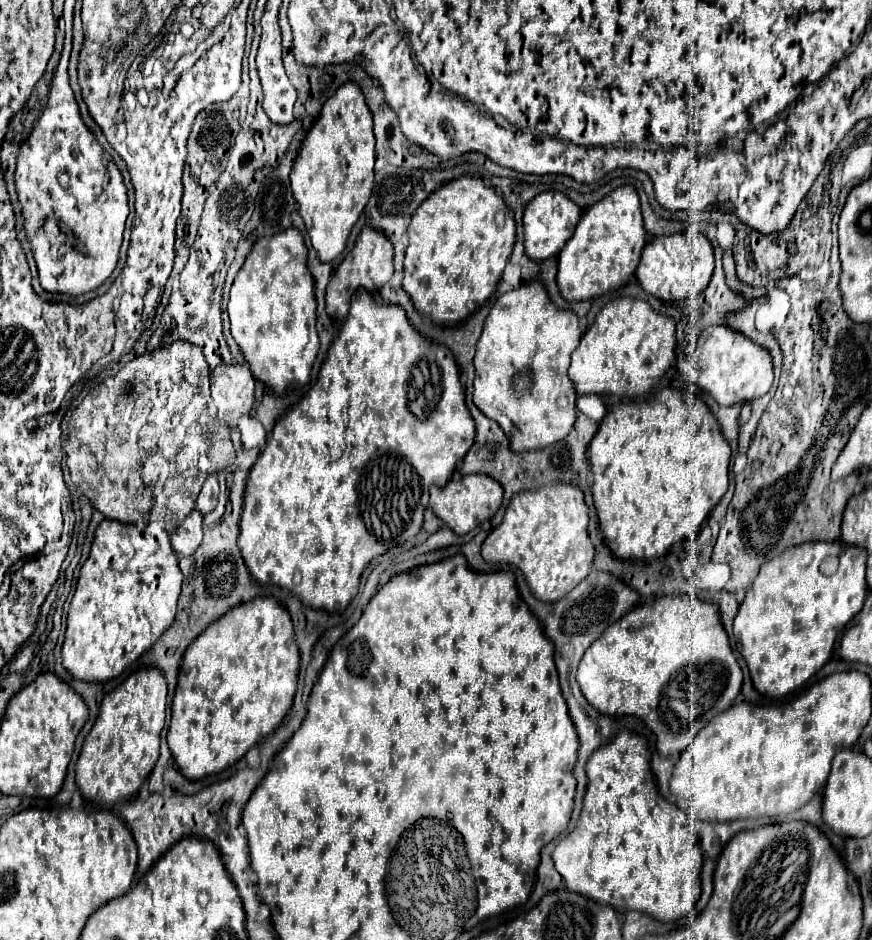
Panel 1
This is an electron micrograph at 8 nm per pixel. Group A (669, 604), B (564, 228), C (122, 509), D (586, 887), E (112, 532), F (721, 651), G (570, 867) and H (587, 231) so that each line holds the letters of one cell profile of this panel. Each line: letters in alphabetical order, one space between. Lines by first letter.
A F
B
C
D G
E
H

